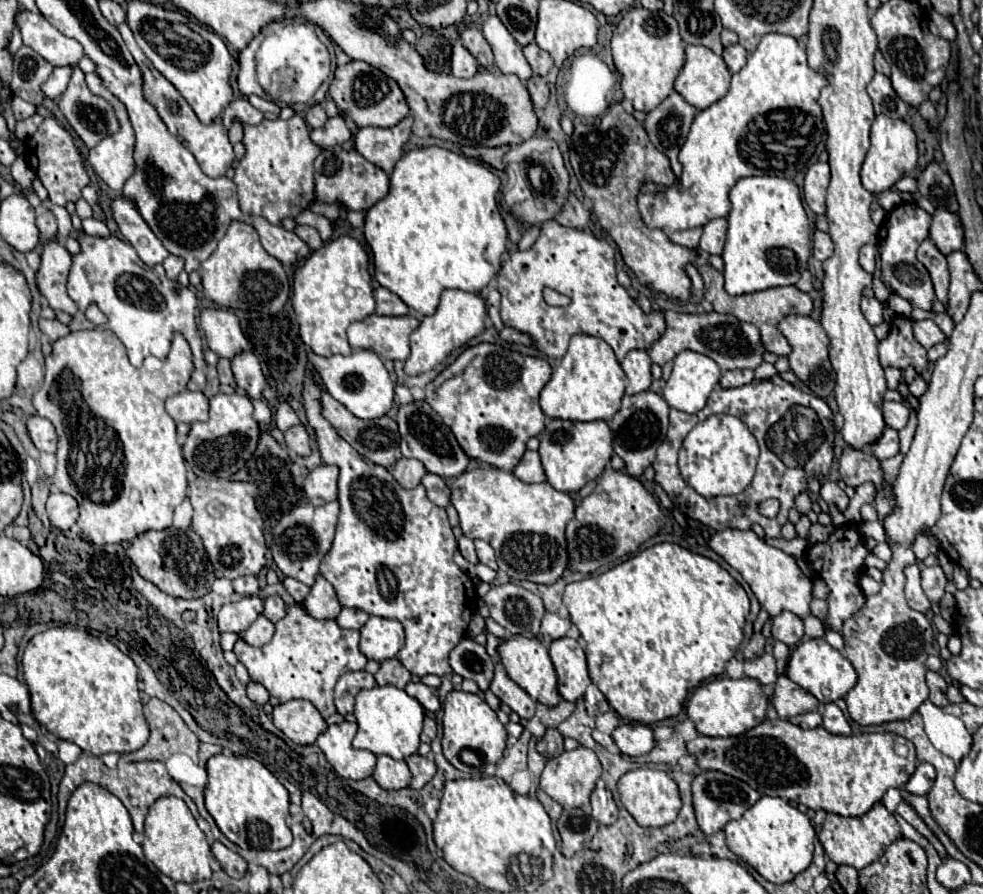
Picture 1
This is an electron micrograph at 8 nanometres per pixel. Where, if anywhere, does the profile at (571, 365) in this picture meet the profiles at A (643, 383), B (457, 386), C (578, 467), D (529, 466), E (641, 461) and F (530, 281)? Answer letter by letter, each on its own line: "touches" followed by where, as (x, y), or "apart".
A: touches (625, 376)
B: touches (539, 395)
C: touches (577, 420)
D: apart
E: touches (618, 408)
F: touches (592, 336)

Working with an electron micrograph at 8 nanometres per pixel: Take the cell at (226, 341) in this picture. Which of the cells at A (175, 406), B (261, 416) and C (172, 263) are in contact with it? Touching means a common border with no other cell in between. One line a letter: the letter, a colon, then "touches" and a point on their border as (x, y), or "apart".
A: apart
B: apart
C: apart

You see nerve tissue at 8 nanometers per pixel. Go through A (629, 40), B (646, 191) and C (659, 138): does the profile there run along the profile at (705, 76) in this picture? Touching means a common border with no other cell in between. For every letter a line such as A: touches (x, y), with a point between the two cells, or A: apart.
A: touches (682, 68)
B: touches (720, 98)
C: touches (685, 99)

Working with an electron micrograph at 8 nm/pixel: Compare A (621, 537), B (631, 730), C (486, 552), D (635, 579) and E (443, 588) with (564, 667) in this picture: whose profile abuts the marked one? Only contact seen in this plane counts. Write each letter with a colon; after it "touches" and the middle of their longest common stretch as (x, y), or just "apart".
A: apart
B: apart
C: apart
D: touches (586, 660)
E: apart

